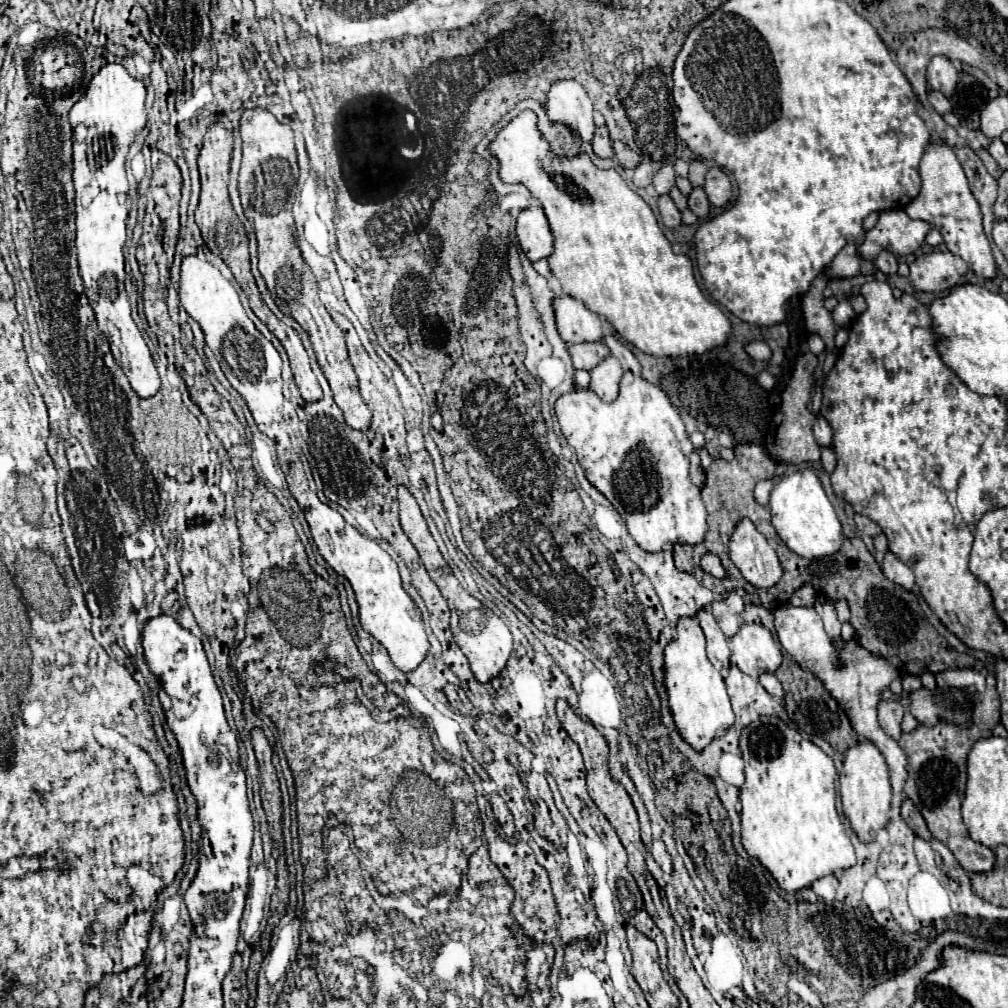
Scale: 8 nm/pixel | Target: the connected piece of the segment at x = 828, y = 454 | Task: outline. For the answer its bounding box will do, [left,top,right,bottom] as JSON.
[820,446,836,474]

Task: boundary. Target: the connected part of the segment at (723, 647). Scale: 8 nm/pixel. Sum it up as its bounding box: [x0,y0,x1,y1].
[696,610,730,670]

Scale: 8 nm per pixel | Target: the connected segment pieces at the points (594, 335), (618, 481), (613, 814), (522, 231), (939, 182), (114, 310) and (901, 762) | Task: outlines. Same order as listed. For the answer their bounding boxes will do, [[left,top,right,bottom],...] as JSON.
[[554,296,604,342],[556,370,708,552],[556,700,658,904],[516,204,554,262],[906,142,996,278],[70,64,160,398],[774,604,908,808]]

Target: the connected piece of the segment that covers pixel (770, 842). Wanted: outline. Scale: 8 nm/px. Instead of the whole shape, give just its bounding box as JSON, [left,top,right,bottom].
[740,716,856,892]

